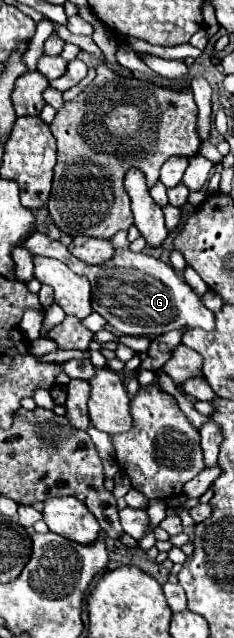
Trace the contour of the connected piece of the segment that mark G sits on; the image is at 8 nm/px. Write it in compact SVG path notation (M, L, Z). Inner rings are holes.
M119 231L111 242L115 252L111 260L99 266L87 265L81 260L75 260L71 252L61 244L49 240L41 232L33 232L21 244L27 252L35 256L49 256L65 263L73 272L87 276L91 282L91 306L93 310L107 320L121 334L129 336L159 336L175 328L203 328L209 330L213 326L213 312L207 310L201 298L185 284L183 278L175 274L175 270L143 252L131 252L131 242L127 238L127 231Z

